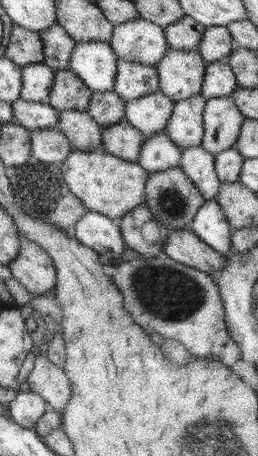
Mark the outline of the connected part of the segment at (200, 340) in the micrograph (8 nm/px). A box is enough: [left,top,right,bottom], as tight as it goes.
[112,251,241,368]

